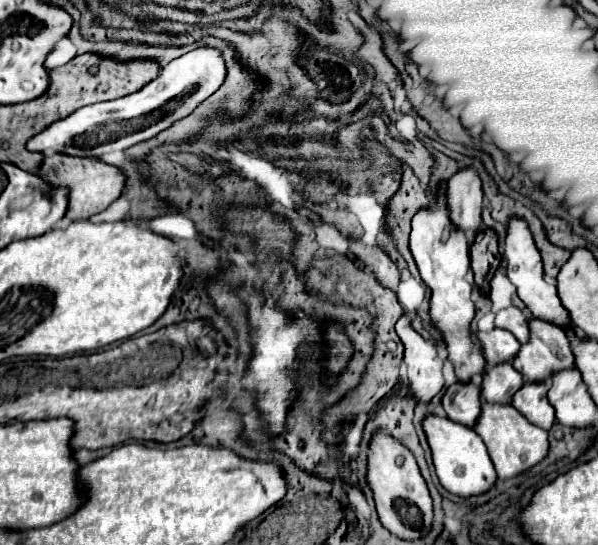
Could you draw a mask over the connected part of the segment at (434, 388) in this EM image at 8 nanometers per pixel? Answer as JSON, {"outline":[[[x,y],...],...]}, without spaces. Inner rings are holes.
{"outline":[[[405,317],[397,321],[395,329],[405,345],[405,381],[409,383],[407,397],[415,403],[429,403],[445,387],[441,373],[443,361],[437,347],[425,341]]]}

